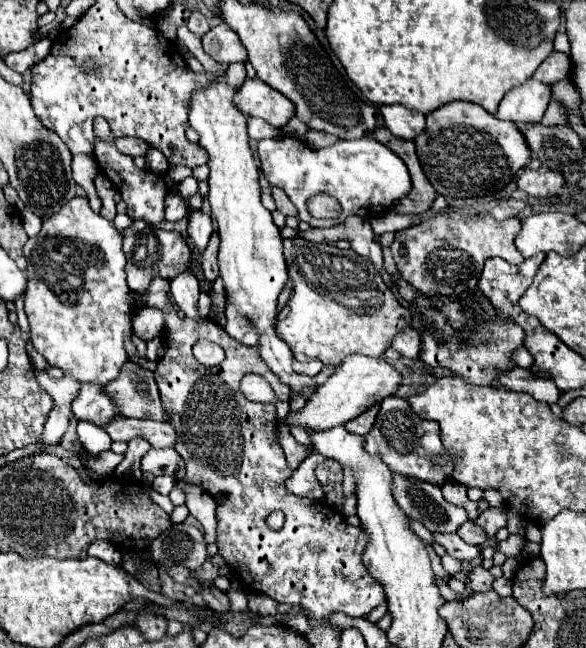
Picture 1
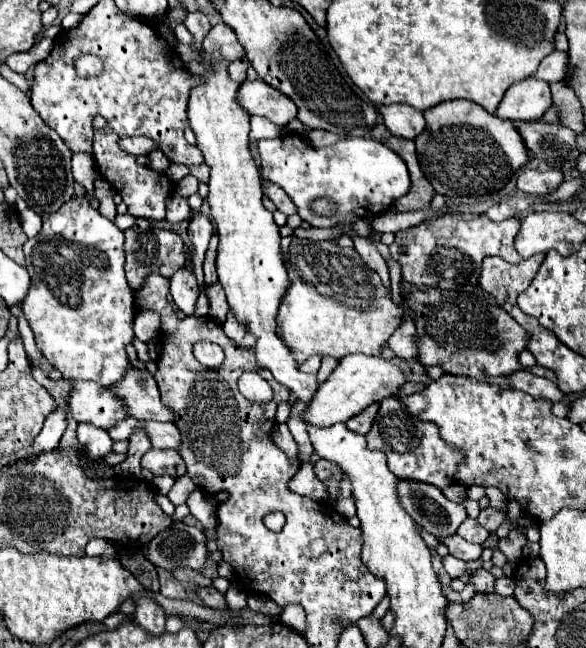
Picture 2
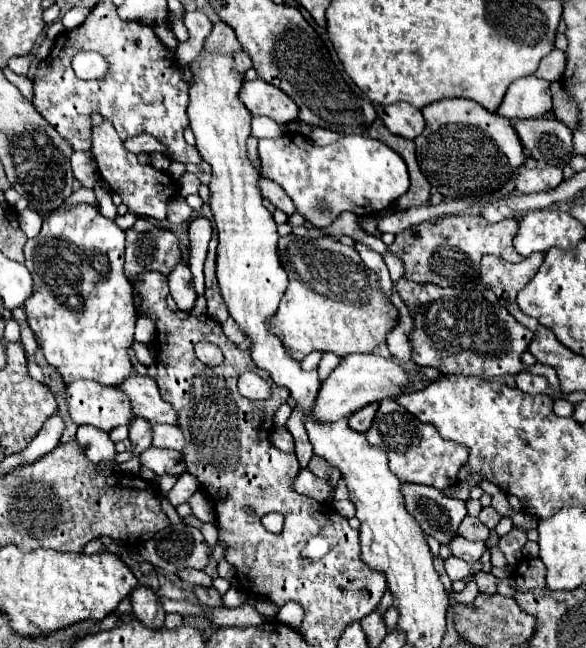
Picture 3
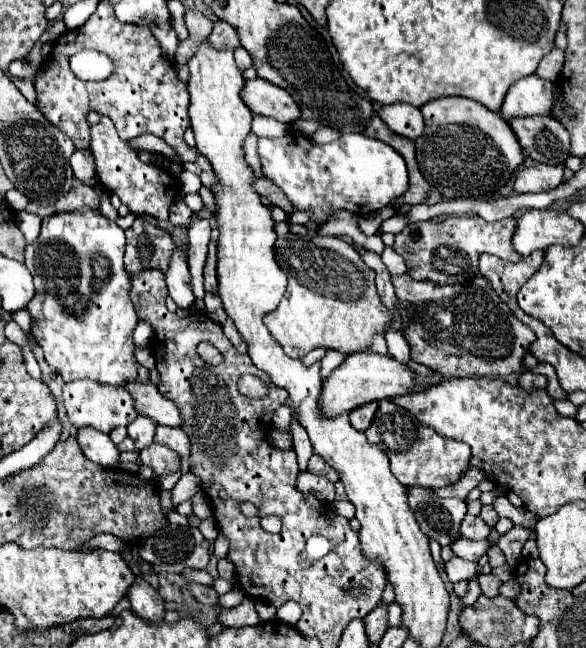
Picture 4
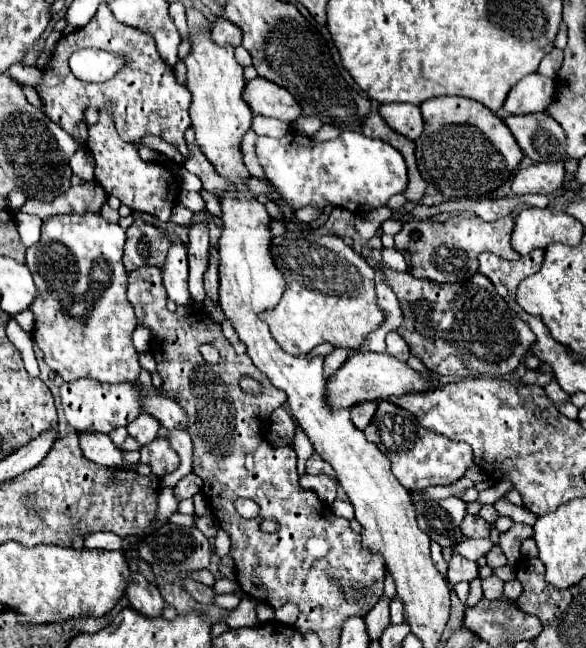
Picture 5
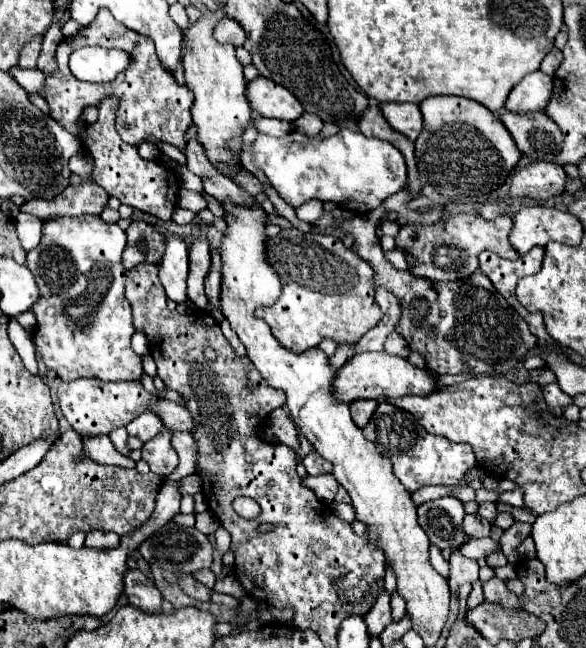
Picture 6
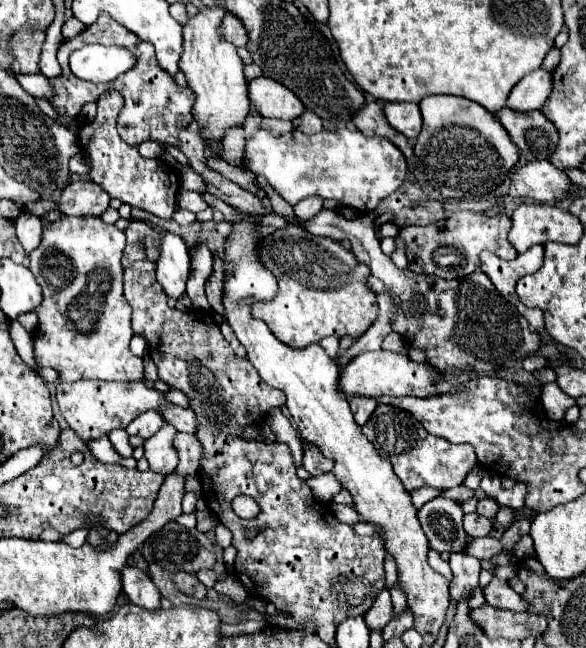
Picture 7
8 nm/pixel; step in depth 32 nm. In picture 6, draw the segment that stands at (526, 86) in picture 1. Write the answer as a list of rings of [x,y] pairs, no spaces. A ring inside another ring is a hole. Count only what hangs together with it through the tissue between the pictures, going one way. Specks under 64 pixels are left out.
[[[536,70],[524,76],[512,88],[504,108],[520,114],[532,112],[532,110],[544,110],[550,96],[552,96],[552,76],[544,74],[542,70]]]

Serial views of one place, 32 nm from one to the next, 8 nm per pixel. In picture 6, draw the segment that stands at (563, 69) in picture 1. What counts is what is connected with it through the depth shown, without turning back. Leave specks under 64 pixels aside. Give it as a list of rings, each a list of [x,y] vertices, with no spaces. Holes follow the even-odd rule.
[[[552,48],[548,54],[546,54],[546,58],[542,60],[542,66],[540,66],[540,70],[542,72],[548,72],[550,76],[556,72],[556,68],[560,66],[560,60],[562,60],[562,52],[558,50],[558,48]]]

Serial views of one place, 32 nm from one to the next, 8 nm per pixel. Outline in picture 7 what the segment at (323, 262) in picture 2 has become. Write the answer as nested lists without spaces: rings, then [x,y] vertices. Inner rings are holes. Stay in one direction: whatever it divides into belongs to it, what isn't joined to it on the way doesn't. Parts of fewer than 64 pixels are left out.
[[[288,224],[286,228],[278,228],[274,234],[264,236],[258,242],[258,260],[264,264],[266,270],[270,270],[278,280],[278,294],[272,300],[252,302],[250,310],[252,316],[264,320],[272,334],[278,340],[284,340],[292,344],[292,348],[300,348],[304,344],[320,342],[324,336],[360,336],[368,330],[368,326],[374,322],[378,314],[376,294],[366,288],[366,276],[368,268],[356,262],[352,252],[344,250],[338,242],[332,242],[328,238],[312,236],[304,228]]]

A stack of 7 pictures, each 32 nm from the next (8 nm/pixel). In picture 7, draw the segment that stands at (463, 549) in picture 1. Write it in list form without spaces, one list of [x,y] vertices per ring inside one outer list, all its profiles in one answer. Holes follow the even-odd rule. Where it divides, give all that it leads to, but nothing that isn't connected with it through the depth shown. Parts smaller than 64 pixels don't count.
[[[486,536],[486,538],[474,538],[472,544],[468,544],[468,552],[470,556],[478,558],[478,560],[492,560],[496,554],[504,552],[504,546],[498,538]]]

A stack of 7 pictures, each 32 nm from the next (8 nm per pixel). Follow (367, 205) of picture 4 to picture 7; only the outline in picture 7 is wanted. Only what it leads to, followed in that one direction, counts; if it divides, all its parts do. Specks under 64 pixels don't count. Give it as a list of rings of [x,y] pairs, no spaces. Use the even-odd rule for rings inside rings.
[[[258,128],[256,134],[246,140],[246,158],[248,170],[256,178],[262,176],[288,204],[298,204],[304,196],[318,194],[358,212],[376,208],[382,198],[392,194],[402,184],[408,168],[404,154],[390,140],[364,136],[360,130],[348,128],[334,132],[322,130],[314,136],[300,130],[276,136],[270,130]]]

